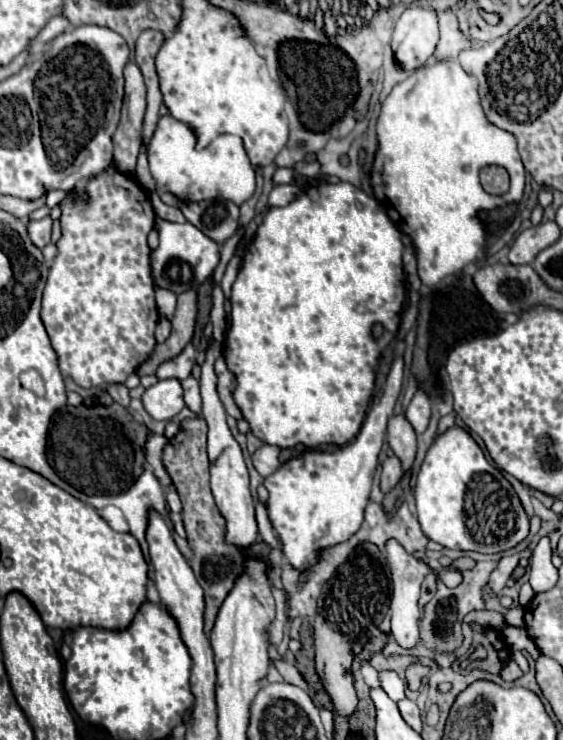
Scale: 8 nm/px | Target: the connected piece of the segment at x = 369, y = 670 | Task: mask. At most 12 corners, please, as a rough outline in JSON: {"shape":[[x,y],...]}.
{"shape":[[362,662],[362,676],[370,688],[380,688],[378,672]]}

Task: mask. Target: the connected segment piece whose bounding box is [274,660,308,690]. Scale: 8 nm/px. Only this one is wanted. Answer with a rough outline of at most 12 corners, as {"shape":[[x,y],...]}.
{"shape":[[274,662],[286,682],[308,690],[308,682],[294,664]]}

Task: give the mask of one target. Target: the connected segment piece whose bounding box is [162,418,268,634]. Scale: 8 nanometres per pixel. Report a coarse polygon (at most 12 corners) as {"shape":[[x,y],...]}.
{"shape":[[182,422],[162,462],[182,500],[188,560],[206,602],[206,634],[242,572],[212,492],[206,422]]}

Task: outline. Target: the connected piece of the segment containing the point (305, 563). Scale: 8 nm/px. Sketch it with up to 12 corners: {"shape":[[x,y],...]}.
{"shape":[[404,358],[358,436],[264,478],[282,554],[306,582],[362,526]]}

